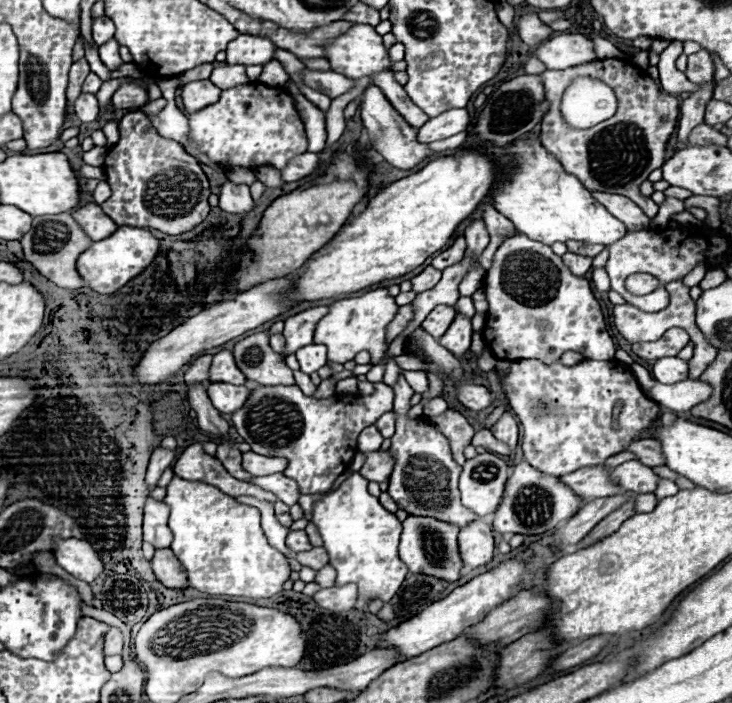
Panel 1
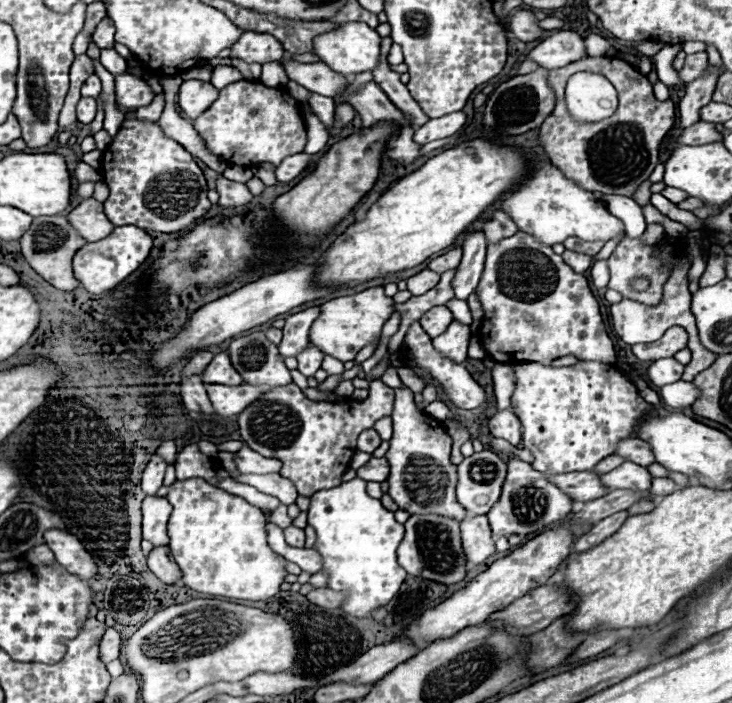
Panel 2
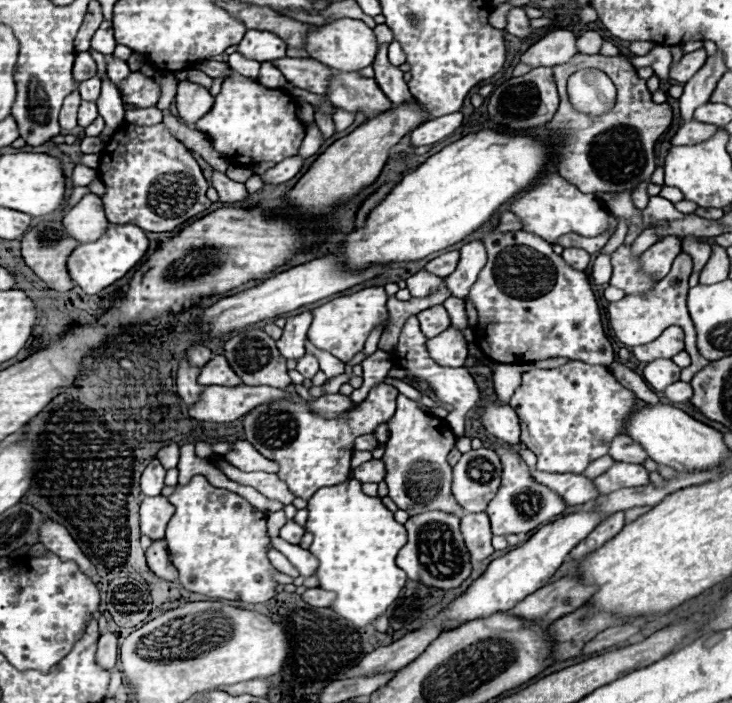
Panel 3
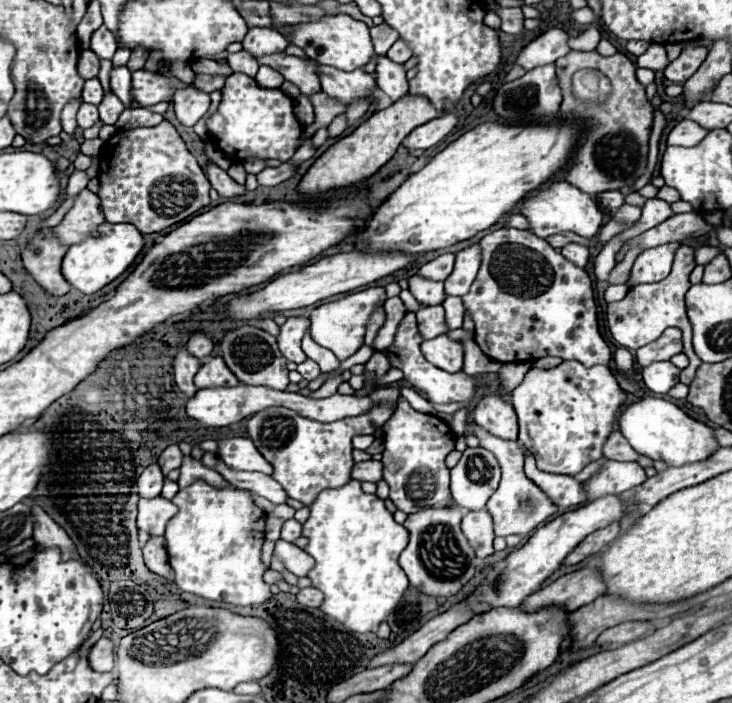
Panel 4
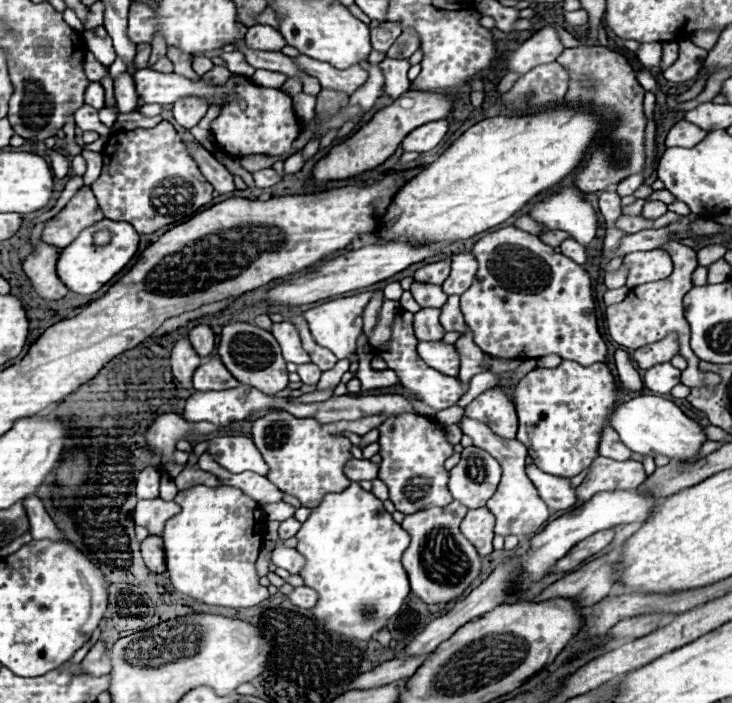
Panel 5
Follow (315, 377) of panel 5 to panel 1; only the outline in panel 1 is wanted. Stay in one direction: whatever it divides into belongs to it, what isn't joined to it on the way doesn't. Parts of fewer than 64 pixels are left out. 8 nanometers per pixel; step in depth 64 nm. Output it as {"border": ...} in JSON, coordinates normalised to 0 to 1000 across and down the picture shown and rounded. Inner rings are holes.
{"border":[[[423,489],[418,495],[410,495],[404,501],[404,509],[410,515],[410,526],[415,532],[426,532],[445,518],[445,495],[440,495],[440,489]]]}

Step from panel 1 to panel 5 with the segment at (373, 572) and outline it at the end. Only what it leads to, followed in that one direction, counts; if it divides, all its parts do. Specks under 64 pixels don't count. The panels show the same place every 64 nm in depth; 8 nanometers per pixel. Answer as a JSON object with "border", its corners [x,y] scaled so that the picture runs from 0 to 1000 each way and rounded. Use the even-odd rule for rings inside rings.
{"border":[[[481,686],[464,703],[443,706],[443,711],[426,723],[423,737],[407,754],[404,768],[404,782],[418,791],[418,802],[410,814],[415,834],[434,842],[434,859],[426,865],[426,873],[448,899],[459,899],[475,910],[505,910],[530,890],[536,876],[546,871],[560,845],[557,819],[549,808],[549,785],[560,777],[560,762],[536,740],[536,731],[525,725],[522,711],[508,700],[495,697],[489,686]]]}

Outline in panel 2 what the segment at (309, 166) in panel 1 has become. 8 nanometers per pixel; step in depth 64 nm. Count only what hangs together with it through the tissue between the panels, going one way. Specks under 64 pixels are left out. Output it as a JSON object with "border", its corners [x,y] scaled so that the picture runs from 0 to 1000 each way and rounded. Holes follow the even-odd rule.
{"border":[[[402,219],[402,222],[393,222],[391,228],[385,228],[385,233],[377,236],[377,256],[380,259],[396,259],[402,256],[407,248],[413,248],[418,242],[423,230],[423,222],[421,219]]]}

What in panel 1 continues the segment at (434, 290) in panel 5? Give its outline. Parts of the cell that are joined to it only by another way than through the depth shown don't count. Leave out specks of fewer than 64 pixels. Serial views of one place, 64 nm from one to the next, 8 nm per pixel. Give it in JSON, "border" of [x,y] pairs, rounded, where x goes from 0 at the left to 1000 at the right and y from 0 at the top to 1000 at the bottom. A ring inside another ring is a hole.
{"border":[[[585,378],[585,381],[579,381],[579,387],[574,387],[571,393],[566,393],[560,398],[563,401],[563,415],[574,418],[579,413],[587,413],[587,410],[593,410],[598,404],[598,398],[601,398],[601,387],[596,381]]]}

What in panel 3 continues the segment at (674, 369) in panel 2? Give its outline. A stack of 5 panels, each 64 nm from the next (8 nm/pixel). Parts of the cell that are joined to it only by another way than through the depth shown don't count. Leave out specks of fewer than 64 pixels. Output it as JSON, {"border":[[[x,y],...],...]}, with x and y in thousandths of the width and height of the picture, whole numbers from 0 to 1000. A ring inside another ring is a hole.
{"border":[[[893,512],[883,518],[880,523],[880,541],[885,549],[896,558],[907,558],[915,546],[929,541],[929,521],[923,521],[918,512]]]}

